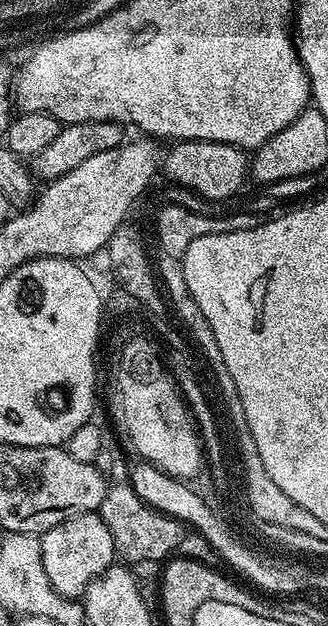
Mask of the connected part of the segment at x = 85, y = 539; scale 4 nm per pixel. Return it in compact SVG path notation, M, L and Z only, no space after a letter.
M98 512L77 514L53 526L48 532L42 533L39 545L41 566L45 566L45 574L53 590L68 598L82 597L89 582L101 576L104 570L112 567L117 560L113 534L109 534L109 526L105 526Z

